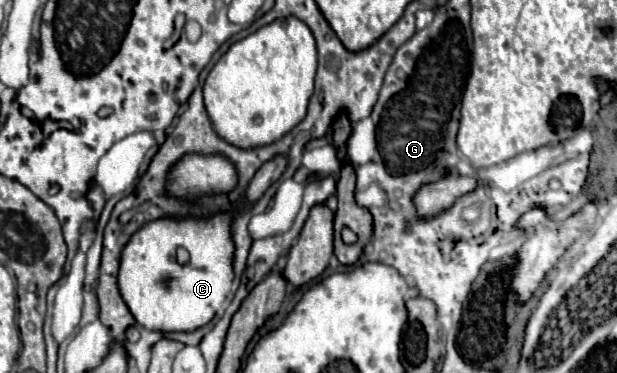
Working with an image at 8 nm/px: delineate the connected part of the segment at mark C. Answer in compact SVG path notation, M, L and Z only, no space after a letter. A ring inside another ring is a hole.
M218 212L214 216L186 216L186 218L158 218L146 222L138 232L132 234L120 254L118 288L120 296L132 312L134 320L142 328L159 332L189 332L206 326L234 284L232 268L232 212ZM184 246L190 252L190 264L178 266L176 250Z

